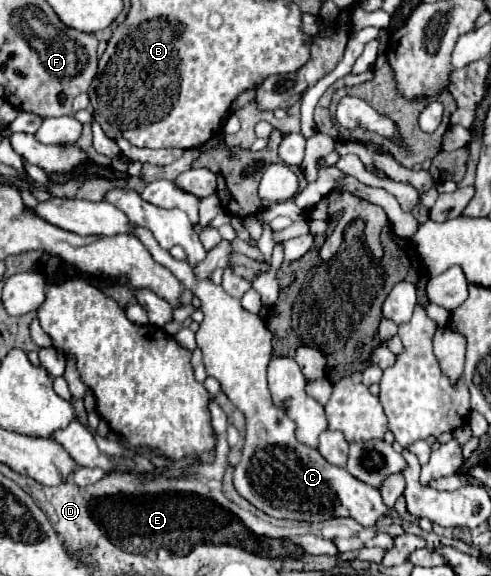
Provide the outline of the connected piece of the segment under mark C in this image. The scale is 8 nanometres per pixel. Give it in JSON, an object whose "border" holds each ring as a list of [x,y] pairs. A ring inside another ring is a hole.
{"border":[[[132,225],[132,235],[142,241],[156,263],[172,271],[172,275],[191,289],[202,303],[204,321],[196,333],[196,341],[204,355],[206,373],[218,379],[222,391],[246,419],[246,443],[232,475],[234,489],[256,509],[276,519],[326,521],[332,517],[352,517],[364,527],[376,525],[376,521],[390,511],[380,491],[352,479],[344,467],[330,465],[316,449],[300,443],[294,435],[294,421],[288,419],[282,409],[274,407],[266,383],[266,367],[272,357],[272,335],[268,335],[264,321],[248,313],[240,305],[240,299],[228,295],[222,285],[214,285],[209,279],[198,281],[191,266],[164,251],[148,229]]]}

